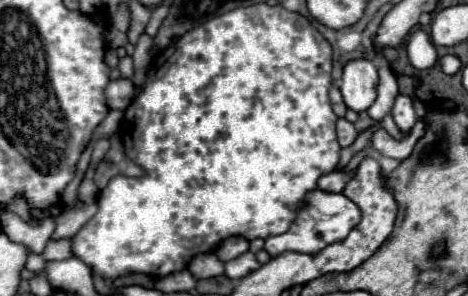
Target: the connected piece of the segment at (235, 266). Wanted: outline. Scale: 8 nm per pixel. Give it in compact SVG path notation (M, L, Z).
M247 251L247 253L231 259L231 263L225 263L225 275L227 275L229 279L243 279L243 277L247 277L251 271L257 271L259 267L261 267L261 265L259 265L259 261L255 259L255 255L253 255L251 251Z

